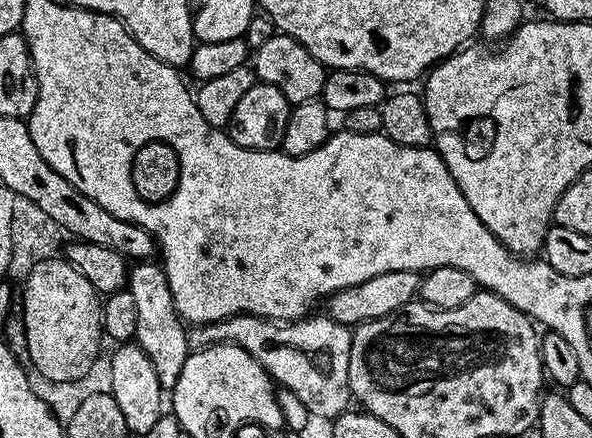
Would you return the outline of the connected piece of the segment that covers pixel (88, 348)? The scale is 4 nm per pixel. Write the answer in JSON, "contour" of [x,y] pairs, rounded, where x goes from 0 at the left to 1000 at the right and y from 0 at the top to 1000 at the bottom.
{"contour":[[[103,587],[83,589],[59,605],[41,642],[39,660],[42,667],[34,667],[32,680],[39,687],[46,806],[54,845],[63,845],[73,863],[90,874],[123,874],[140,863],[162,833],[162,811],[171,801],[174,749],[167,667],[154,651],[154,642],[147,642],[147,632],[140,632],[140,623],[133,623],[130,612]]]}

